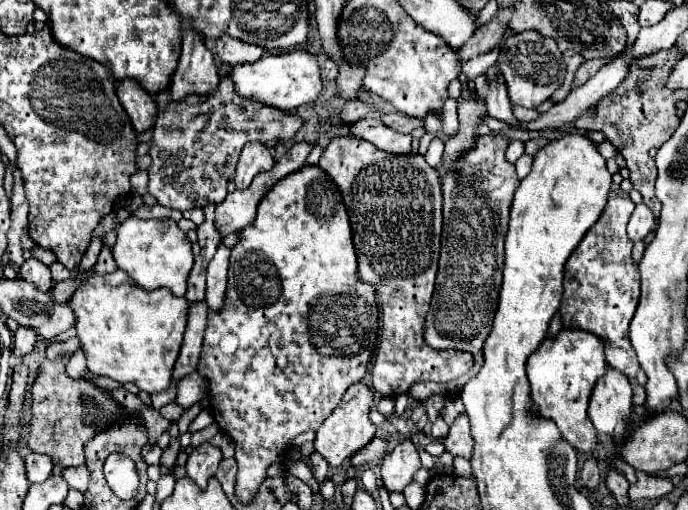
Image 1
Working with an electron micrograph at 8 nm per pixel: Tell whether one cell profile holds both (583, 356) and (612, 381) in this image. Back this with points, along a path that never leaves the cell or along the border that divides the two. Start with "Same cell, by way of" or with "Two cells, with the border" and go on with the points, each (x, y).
Two cells, with the border (598, 433), (588, 415), (589, 400), (597, 380), (605, 375), (608, 367)

